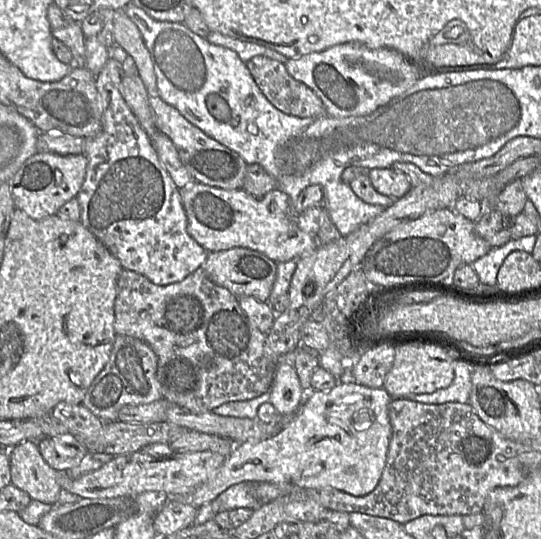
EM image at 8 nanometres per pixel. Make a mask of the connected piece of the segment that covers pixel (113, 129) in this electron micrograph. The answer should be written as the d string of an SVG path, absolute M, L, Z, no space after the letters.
M110 57L96 76L96 87L102 103L102 129L91 138L85 138L84 155L88 159L85 180L76 196L80 204L80 221L97 239L115 256L121 263L123 269L135 271L148 278L157 285L169 285L180 282L189 274L202 267L207 259L208 251L198 244L187 231L187 216L182 204L182 191L176 186L175 182L161 163L157 152L152 144L150 137L140 125L138 119L126 103L122 95L122 71L121 64Z

